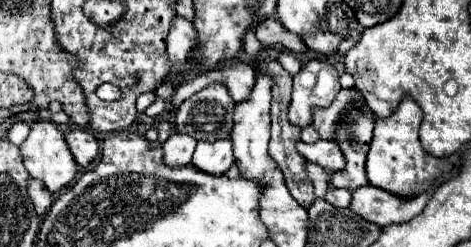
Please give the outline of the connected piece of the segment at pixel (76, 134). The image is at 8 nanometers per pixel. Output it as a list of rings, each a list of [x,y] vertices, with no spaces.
[[[69,129],[65,133],[65,139],[67,139],[67,145],[79,167],[87,167],[89,163],[95,161],[97,153],[99,153],[99,143],[91,131]]]

